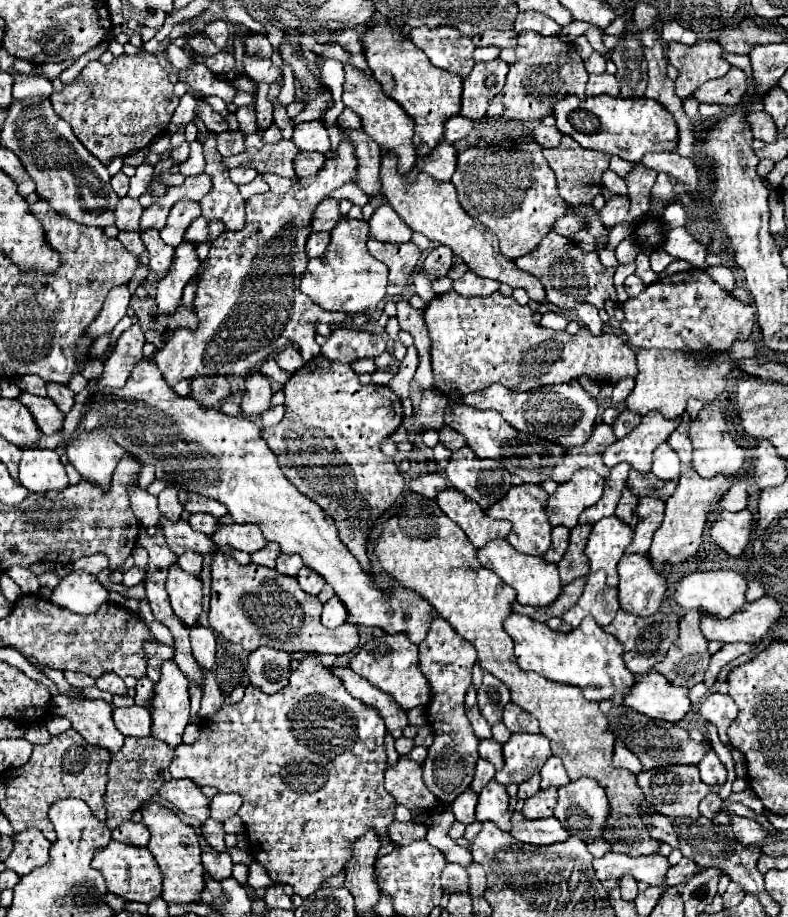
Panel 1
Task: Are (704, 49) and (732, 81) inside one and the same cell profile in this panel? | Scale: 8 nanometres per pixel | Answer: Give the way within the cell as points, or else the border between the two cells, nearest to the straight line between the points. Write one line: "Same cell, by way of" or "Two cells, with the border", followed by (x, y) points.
Two cells, with the border (694, 97), (695, 92), (697, 92), (704, 83), (724, 77), (724, 75), (726, 75), (726, 73), (730, 71), (731, 66)

